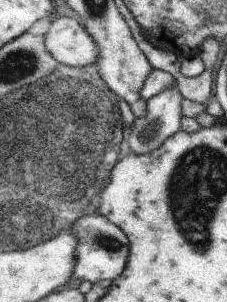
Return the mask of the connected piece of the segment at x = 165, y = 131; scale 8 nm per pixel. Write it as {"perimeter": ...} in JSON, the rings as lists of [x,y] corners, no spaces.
{"perimeter":[[[178,86],[156,94],[147,100],[147,112],[143,122],[130,129],[128,143],[133,152],[148,154],[157,149],[161,142],[182,130],[182,106],[184,96]]]}

